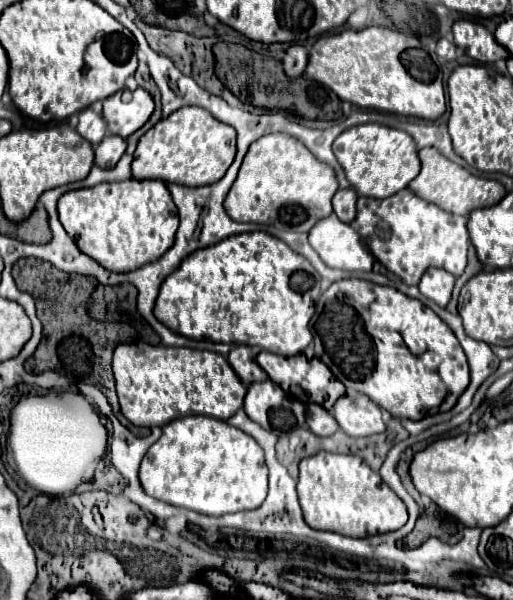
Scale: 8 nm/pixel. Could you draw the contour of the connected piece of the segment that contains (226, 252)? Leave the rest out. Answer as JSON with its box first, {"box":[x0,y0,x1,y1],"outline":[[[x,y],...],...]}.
{"box":[155,233,319,355],"outline":[[[263,233],[231,235],[207,249],[191,253],[163,281],[155,303],[155,317],[169,329],[191,339],[241,343],[275,355],[297,355],[309,341],[309,319],[319,299],[319,273],[281,239]]]}

